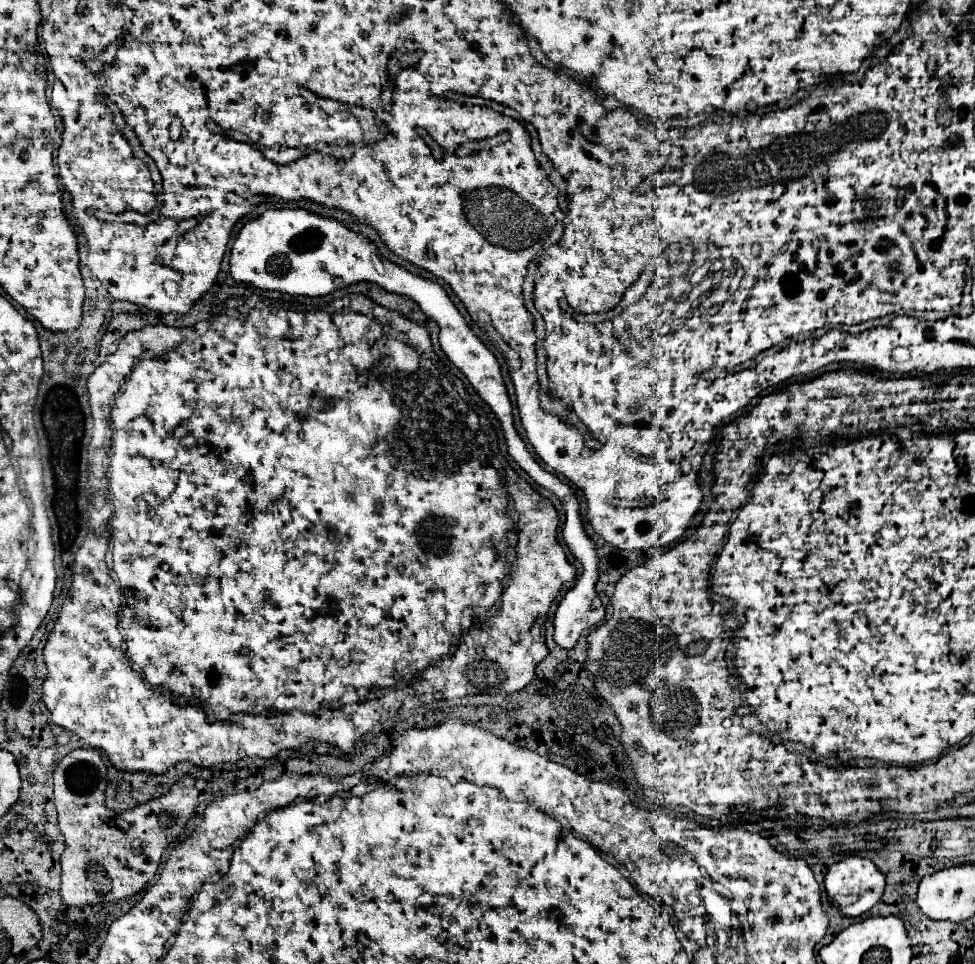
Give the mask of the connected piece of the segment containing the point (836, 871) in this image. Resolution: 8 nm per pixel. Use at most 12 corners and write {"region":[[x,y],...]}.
{"region":[[850,855],[824,877],[844,917],[864,915],[884,893],[870,859]]}

